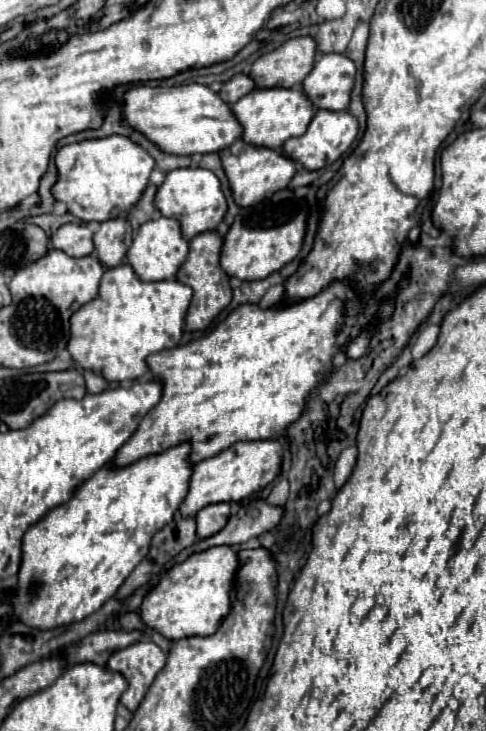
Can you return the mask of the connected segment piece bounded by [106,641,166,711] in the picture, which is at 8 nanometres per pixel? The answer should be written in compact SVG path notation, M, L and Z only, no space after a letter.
M136 641L134 645L112 653L108 661L106 667L122 673L128 681L128 689L122 693L120 703L126 709L136 711L154 677L164 669L166 653L162 653L162 649L152 641Z

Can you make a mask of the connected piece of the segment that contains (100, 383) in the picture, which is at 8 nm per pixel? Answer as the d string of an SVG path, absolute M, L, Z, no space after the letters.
M84 371L84 379L88 393L102 393L108 387L108 383L100 375L94 375L92 371Z

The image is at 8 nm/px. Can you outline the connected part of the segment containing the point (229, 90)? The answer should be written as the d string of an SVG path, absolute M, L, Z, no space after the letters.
M238 73L234 75L230 81L226 81L222 85L222 89L218 91L218 95L222 97L222 101L226 101L228 105L234 105L238 99L242 99L246 93L250 93L254 89L254 81L244 75L244 73Z

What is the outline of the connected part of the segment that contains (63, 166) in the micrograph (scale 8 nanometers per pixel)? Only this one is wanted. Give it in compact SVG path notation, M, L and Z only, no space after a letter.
M110 135L64 145L56 153L54 165L58 169L58 179L52 185L54 199L66 203L68 213L78 219L102 223L128 213L138 203L156 163L140 145L122 135Z

